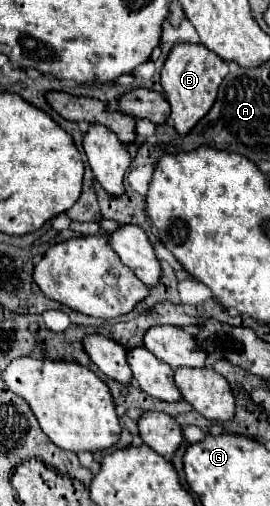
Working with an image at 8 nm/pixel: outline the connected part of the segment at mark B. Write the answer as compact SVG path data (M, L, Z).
M201 43L173 45L161 69L161 87L165 99L171 105L171 119L175 123L175 129L181 135L189 133L189 129L213 107L217 89L225 79L225 75L227 75L227 61L223 61L219 55L213 55L205 45Z

